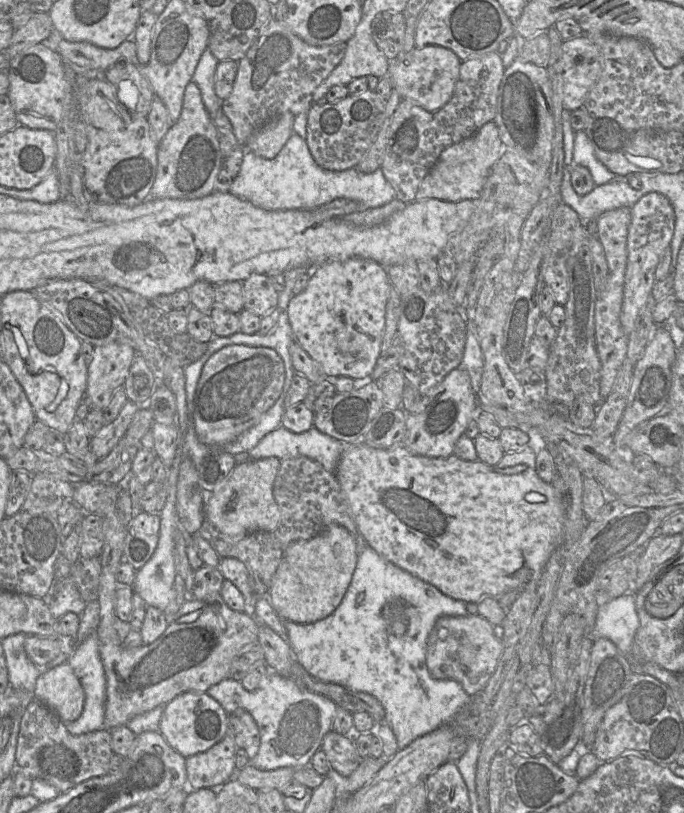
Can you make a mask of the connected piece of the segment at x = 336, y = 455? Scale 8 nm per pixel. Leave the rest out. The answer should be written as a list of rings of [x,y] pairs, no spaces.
[[[280,425],[264,436],[248,454],[253,460],[269,457],[284,460],[304,456],[319,462],[326,471],[334,474],[345,446],[314,426],[303,433],[294,433]]]

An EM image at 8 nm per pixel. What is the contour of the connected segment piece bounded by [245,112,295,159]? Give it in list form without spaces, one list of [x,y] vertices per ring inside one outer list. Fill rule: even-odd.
[[[285,112],[256,130],[245,149],[265,159],[275,158],[293,134],[295,115]]]

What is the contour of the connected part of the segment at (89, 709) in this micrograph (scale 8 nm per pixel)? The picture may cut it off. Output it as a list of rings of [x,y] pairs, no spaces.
[[[95,630],[75,647],[67,661],[85,695],[79,718],[65,723],[67,731],[75,736],[105,728],[106,678],[98,647]]]

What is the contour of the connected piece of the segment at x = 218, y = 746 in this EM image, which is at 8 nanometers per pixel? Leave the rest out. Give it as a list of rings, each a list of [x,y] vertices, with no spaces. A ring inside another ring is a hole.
[[[229,724],[226,735],[205,752],[186,758],[187,787],[190,790],[202,788],[220,788],[234,777],[236,771],[236,748],[233,734],[229,732]]]

